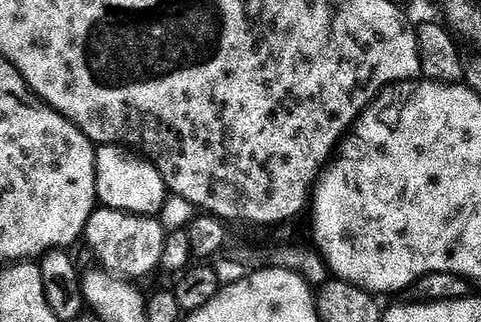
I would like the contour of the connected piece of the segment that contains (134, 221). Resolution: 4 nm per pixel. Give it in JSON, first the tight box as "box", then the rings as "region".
{"box":[87,208,164,279],"region":[[[97,208],[88,220],[87,240],[92,240],[94,248],[109,270],[125,279],[137,279],[152,273],[164,257],[164,229],[156,222],[155,216],[140,217],[136,213],[123,213],[117,209]]]}

